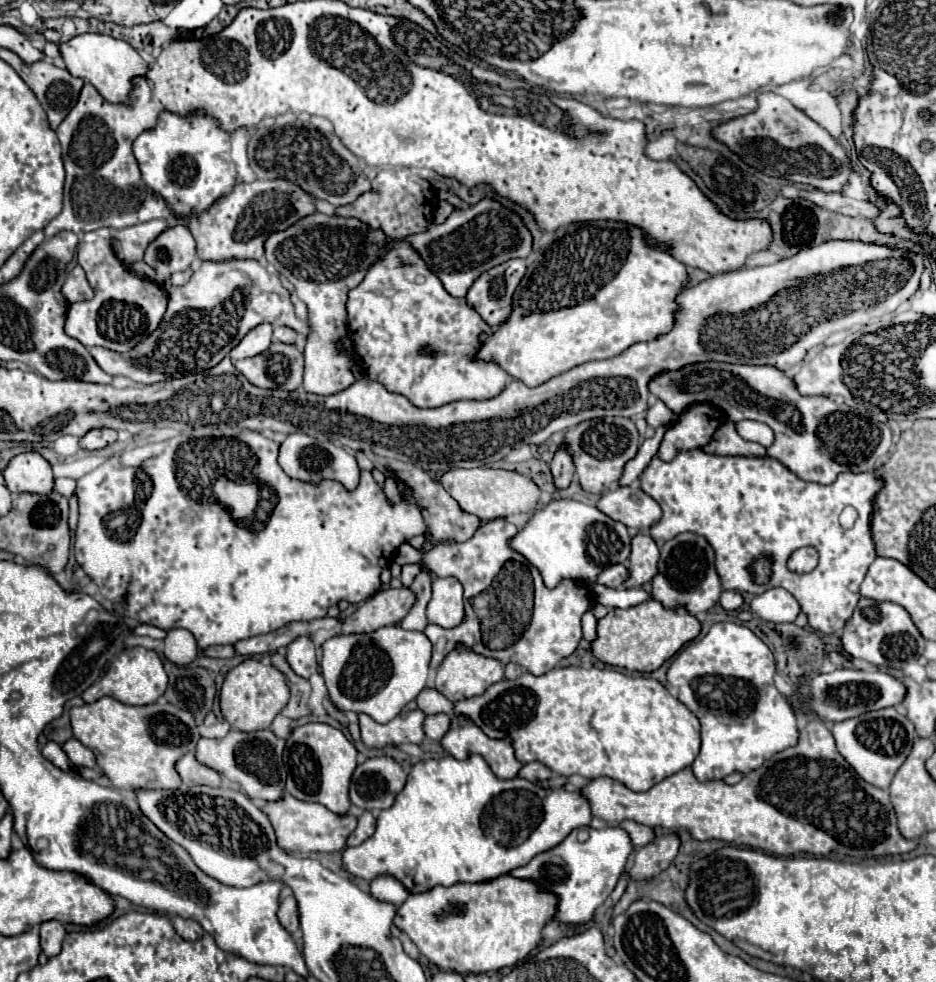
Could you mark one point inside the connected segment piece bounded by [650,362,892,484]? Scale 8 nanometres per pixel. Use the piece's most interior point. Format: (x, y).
(817, 438)

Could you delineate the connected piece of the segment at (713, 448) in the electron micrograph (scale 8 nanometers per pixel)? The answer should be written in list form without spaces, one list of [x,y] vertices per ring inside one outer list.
[[[725,422],[714,434],[712,442],[704,446],[706,452],[716,452],[721,456],[745,456],[763,457],[766,456],[766,448],[756,442],[746,442],[738,436],[734,422]]]

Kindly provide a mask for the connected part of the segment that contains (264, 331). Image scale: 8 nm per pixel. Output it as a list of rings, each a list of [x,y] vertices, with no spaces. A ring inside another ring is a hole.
[[[260,324],[244,336],[244,340],[230,352],[230,358],[242,360],[242,358],[258,356],[258,354],[266,352],[266,348],[270,348],[270,344],[272,344],[272,326]]]

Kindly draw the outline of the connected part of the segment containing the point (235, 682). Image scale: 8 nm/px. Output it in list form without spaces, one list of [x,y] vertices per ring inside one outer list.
[[[244,660],[236,668],[232,668],[224,678],[224,684],[220,690],[220,710],[224,720],[232,728],[240,732],[256,732],[256,730],[266,730],[272,724],[272,720],[286,706],[288,698],[290,698],[290,692],[282,672],[258,660]]]

